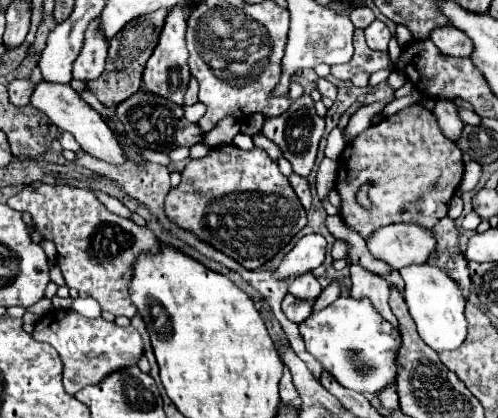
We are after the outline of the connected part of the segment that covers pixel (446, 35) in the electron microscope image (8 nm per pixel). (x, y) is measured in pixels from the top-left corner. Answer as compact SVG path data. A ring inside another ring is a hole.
M444 26L436 28L430 34L430 40L440 48L442 54L446 56L470 56L474 50L472 40L458 28L454 26Z

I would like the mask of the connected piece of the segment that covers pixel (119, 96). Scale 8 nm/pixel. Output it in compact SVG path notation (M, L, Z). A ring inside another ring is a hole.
M160 8L148 16L136 18L130 24L126 24L112 40L110 40L110 52L106 58L106 68L102 72L102 76L98 76L96 80L86 80L86 88L88 92L92 92L104 106L108 108L116 108L120 102L124 102L126 98L130 98L134 92L140 90L142 86L142 70L146 66L146 60L152 56L160 32L164 28L164 20L168 16L170 8Z

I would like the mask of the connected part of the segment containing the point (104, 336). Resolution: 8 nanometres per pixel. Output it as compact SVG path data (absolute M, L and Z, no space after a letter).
M52 310L50 316L44 316L36 324L32 336L34 340L48 342L60 354L64 362L64 390L70 396L86 386L100 384L106 376L118 370L134 366L144 354L140 332L134 326L120 328L104 318L86 318L72 310Z

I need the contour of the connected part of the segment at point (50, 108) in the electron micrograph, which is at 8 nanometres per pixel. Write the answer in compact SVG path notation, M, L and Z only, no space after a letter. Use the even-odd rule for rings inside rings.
M40 82L32 94L32 100L30 104L42 112L46 112L46 116L52 120L52 124L56 124L60 130L64 132L70 132L76 142L80 144L80 148L84 152L88 152L90 156L98 158L98 160L104 160L108 164L116 164L116 166L122 166L126 162L126 154L124 150L120 148L114 132L110 130L110 126L106 124L106 120L94 110L90 108L80 96L76 90L70 88L70 84L46 84L46 82Z

